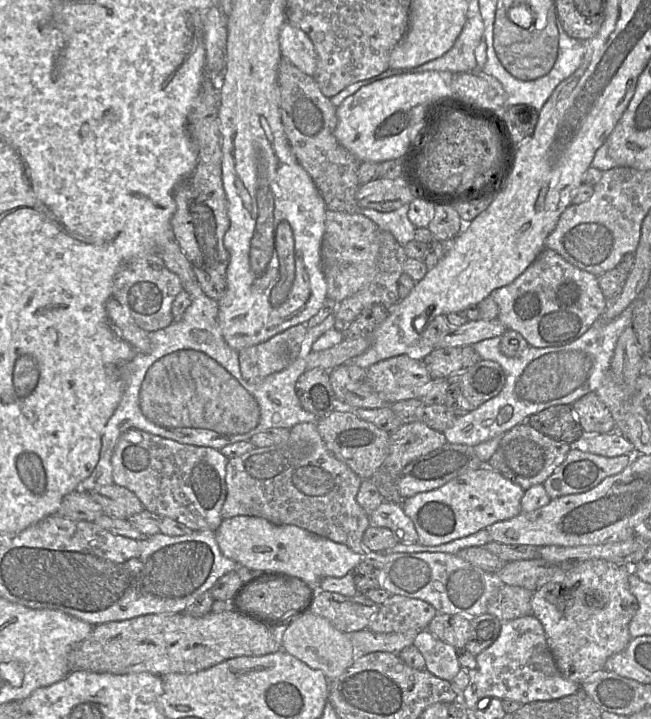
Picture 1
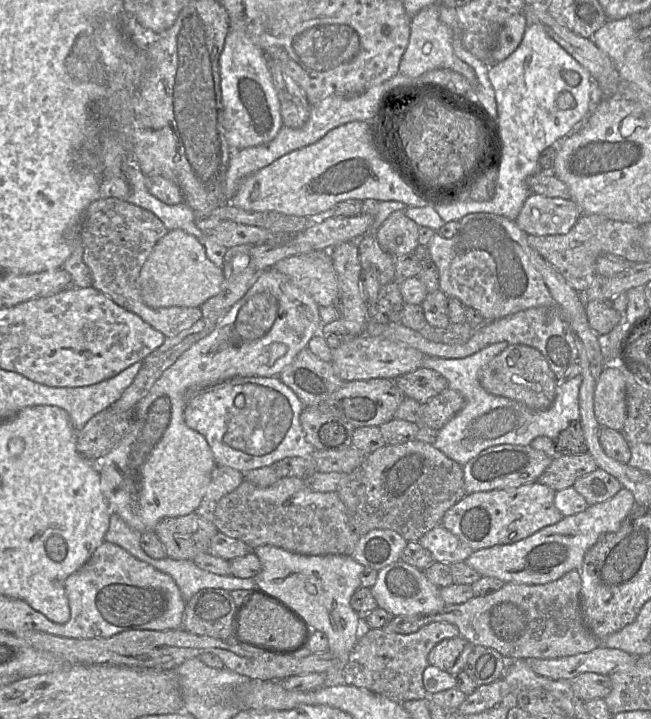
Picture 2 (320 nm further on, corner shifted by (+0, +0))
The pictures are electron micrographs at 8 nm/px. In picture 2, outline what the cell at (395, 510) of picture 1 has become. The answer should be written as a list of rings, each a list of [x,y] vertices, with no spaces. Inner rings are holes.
[[[442,525],[425,533],[418,543],[438,562],[453,564],[465,561],[474,550]]]

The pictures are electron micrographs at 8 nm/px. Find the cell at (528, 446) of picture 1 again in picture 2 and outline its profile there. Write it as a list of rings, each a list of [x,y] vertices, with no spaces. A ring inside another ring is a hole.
[[[588,452],[580,455],[553,455],[552,462],[539,476],[537,482],[558,491],[573,487],[578,478],[598,468]]]

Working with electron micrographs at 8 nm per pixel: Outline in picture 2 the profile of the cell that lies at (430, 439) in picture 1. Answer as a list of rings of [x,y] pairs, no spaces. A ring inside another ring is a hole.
[[[417,439],[399,445],[386,444],[366,454],[362,464],[341,480],[336,492],[346,508],[351,526],[358,535],[363,536],[374,529],[390,529],[408,542],[418,542],[429,530],[441,525],[446,511],[467,495],[462,467],[434,445]]]

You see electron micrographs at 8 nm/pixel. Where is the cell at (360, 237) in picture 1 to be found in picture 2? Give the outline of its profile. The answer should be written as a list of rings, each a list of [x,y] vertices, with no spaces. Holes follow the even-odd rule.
[[[315,250],[289,256],[271,268],[284,274],[295,286],[311,296],[319,307],[335,306],[338,279],[328,251]]]

